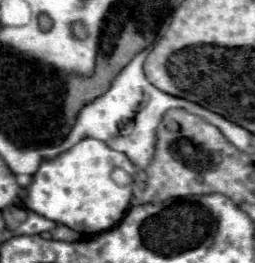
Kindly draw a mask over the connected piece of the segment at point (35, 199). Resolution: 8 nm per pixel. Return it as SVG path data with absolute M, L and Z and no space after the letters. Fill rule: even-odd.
M82 139L82 143L60 153L58 157L42 161L30 187L24 189L24 205L30 211L36 211L46 219L62 223L84 235L108 231L124 217L132 197L130 185L116 187L112 181L110 175L116 167L134 173L134 165L124 153L110 149L98 139Z

